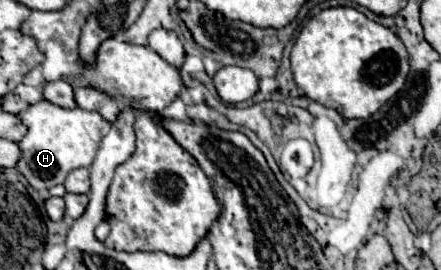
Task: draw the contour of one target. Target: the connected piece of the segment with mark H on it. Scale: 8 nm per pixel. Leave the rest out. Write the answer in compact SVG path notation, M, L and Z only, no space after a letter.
M40 100L38 104L22 112L22 122L28 126L28 134L24 136L24 140L20 140L24 156L20 158L18 170L26 176L34 190L64 184L66 176L72 170L92 166L100 148L102 134L110 126L98 112L88 112L82 108L66 110L48 100Z

